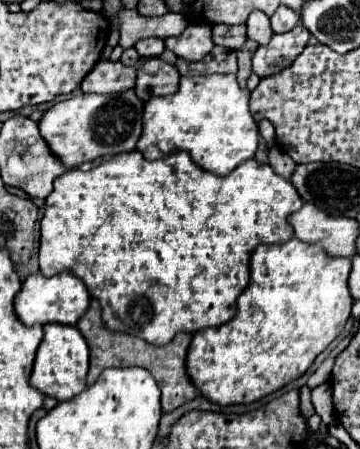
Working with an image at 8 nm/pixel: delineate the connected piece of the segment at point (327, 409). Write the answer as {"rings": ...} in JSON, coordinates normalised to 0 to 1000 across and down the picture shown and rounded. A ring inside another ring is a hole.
{"rings":[[[894,851],[889,860],[878,860],[867,869],[867,895],[872,895],[878,922],[894,931],[894,940],[917,944],[922,931],[928,931],[928,900],[922,900],[911,851]]]}

